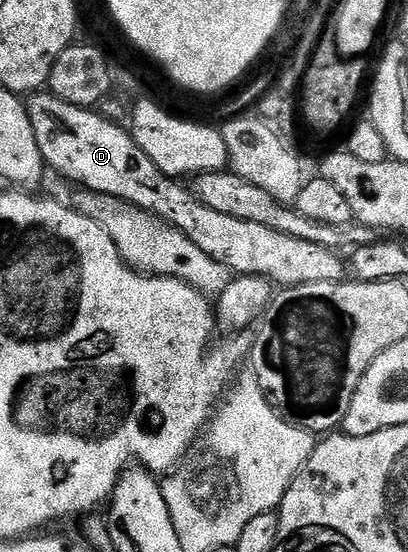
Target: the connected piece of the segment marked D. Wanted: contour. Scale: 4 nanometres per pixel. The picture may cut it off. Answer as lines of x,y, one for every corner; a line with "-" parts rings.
50,91
31,94
26,104
38,151
51,172
53,169
70,181
77,181
89,193
101,193
153,213
182,231
182,235
186,235
198,251
206,251
210,259
222,263
233,274
266,277
280,287
345,280
346,261
340,258
337,250
282,235
282,231
262,227
262,223
234,219
234,215
221,215
214,211
214,207
198,203
187,184
167,177
146,155
146,151
138,147
125,126
123,129
115,125
100,111
74,107
74,103
66,103
66,99
58,99

